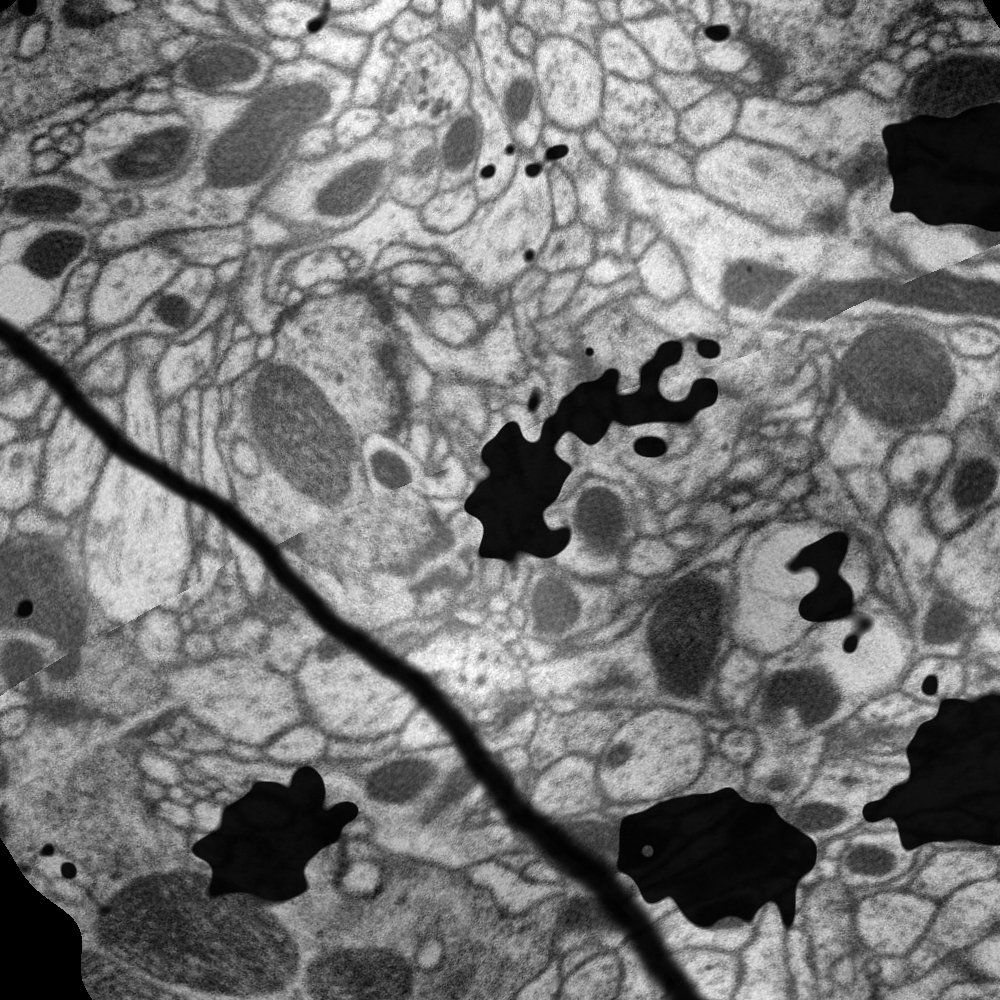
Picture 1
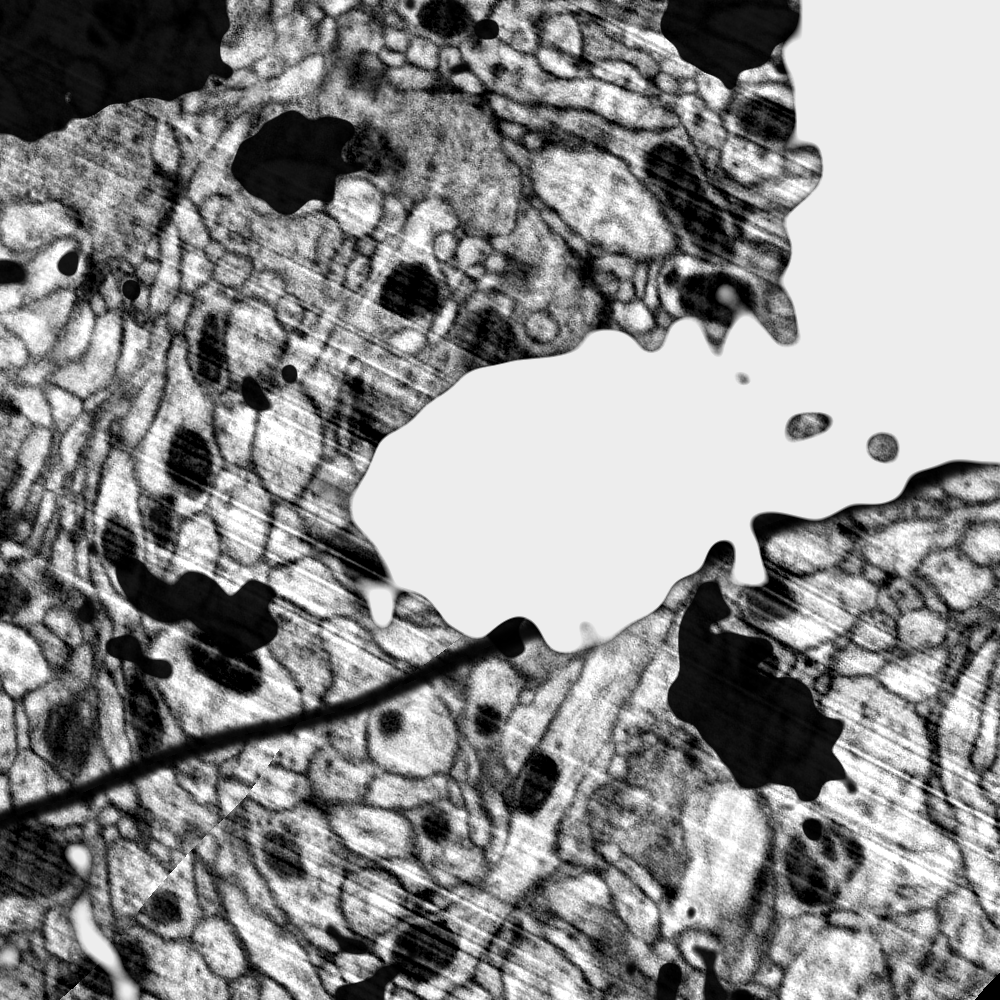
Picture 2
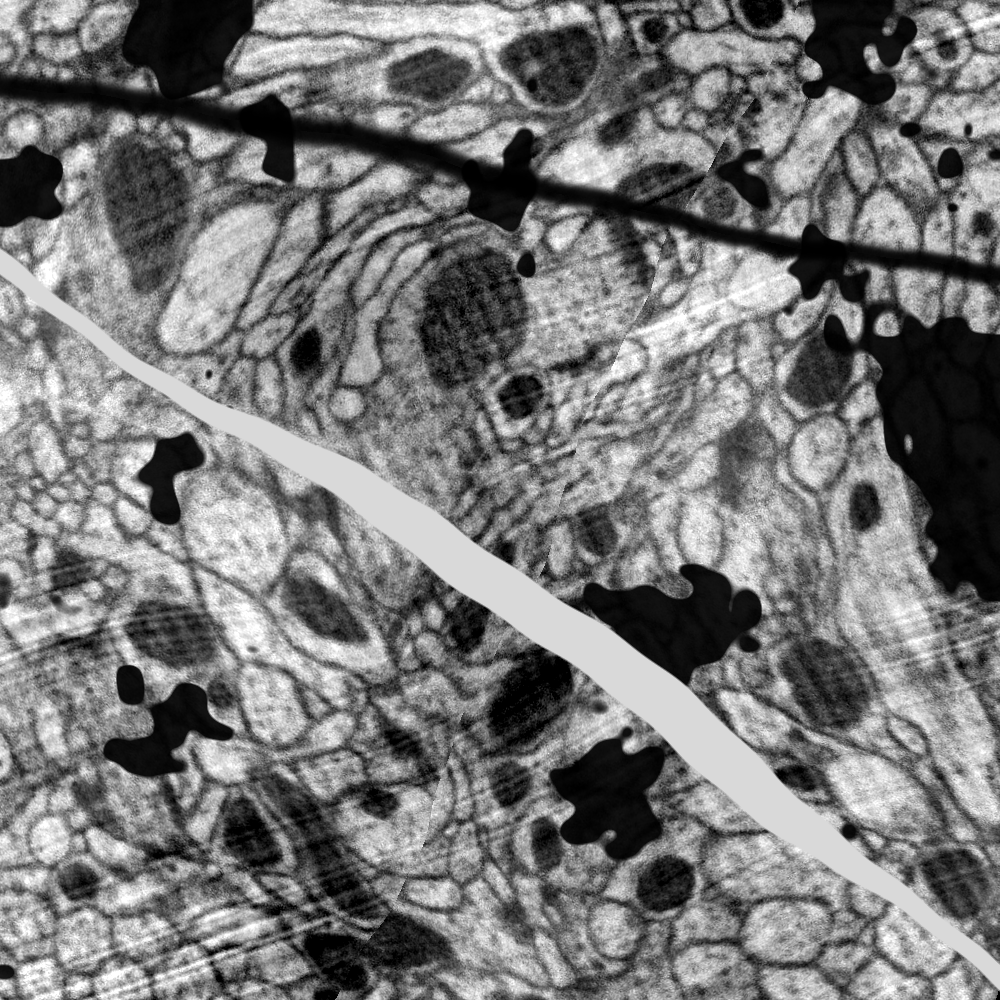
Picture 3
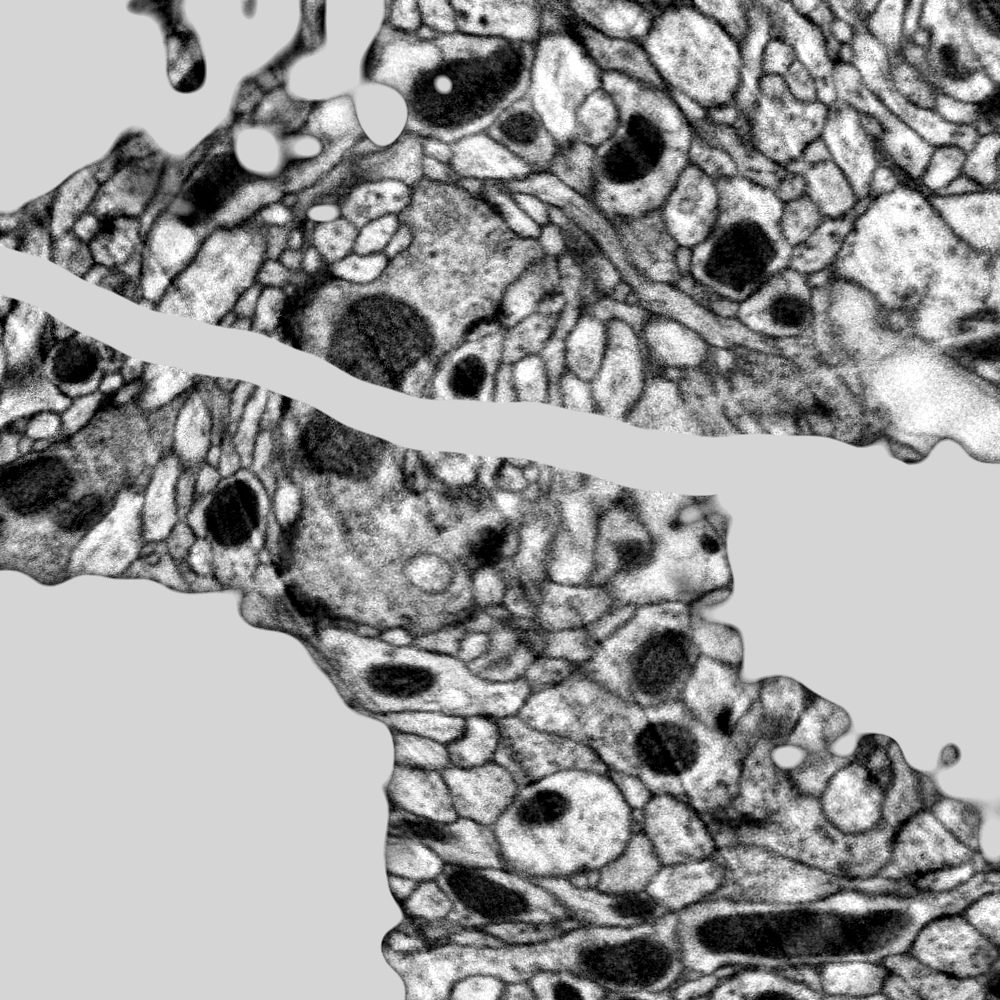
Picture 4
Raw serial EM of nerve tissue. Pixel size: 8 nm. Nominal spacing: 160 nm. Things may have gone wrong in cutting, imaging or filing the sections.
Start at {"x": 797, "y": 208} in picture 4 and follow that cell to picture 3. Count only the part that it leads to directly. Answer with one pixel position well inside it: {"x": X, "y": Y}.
{"x": 862, "y": 402}

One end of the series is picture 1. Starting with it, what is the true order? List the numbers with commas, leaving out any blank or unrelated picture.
1, 3, 4, 2

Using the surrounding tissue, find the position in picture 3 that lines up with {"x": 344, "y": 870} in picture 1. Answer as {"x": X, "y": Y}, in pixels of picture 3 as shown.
{"x": 75, "y": 597}

